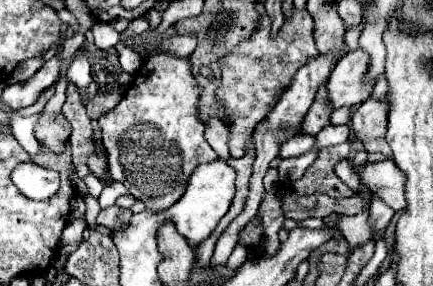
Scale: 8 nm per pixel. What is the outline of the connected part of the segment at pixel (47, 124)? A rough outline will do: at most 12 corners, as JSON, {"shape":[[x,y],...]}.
{"shape":[[59,76],[55,96],[47,102],[35,136],[61,152],[67,132],[53,122],[65,102],[67,80]]}

